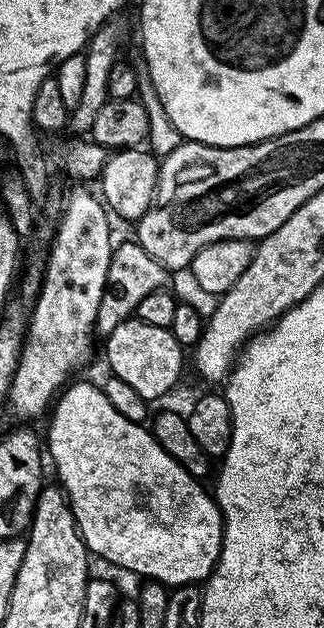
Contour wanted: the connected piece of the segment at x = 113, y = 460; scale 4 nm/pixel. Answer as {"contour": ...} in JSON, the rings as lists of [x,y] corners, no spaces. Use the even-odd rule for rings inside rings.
{"contour":[[[74,383],[54,402],[47,439],[45,435],[45,451],[50,466],[51,463],[55,466],[58,486],[67,496],[88,552],[123,571],[144,575],[144,580],[162,583],[171,589],[202,584],[215,570],[223,548],[223,514],[212,492],[208,488],[206,491],[200,480],[185,473],[185,469],[161,449],[144,424],[121,417],[121,413],[109,405],[102,386]]]}

